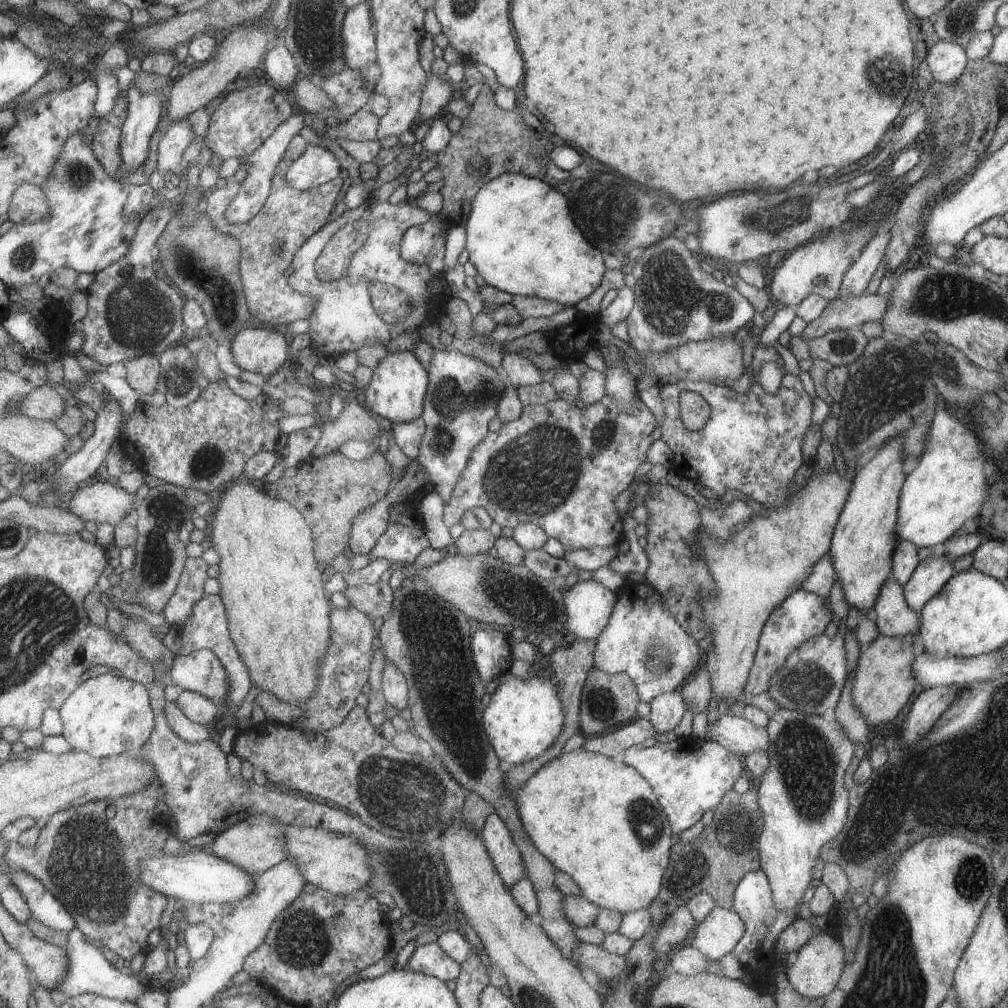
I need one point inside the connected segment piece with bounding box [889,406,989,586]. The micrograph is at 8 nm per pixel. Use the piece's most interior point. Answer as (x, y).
(946, 487)

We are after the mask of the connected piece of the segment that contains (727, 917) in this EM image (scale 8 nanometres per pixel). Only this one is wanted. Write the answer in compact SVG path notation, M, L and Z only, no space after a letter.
M717 906L703 924L697 924L689 944L703 952L709 960L719 960L721 956L731 954L731 950L743 938L743 932L745 926L741 916L737 916L733 910Z

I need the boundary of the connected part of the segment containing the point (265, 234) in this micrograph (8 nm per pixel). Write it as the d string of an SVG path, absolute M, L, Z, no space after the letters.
M283 160L277 166L277 174L273 178L273 192L257 216L257 220L251 220L247 224L233 226L227 222L227 206L231 202L231 184L239 184L245 180L245 164L241 164L241 170L229 178L229 188L225 190L213 190L209 192L211 198L207 196L207 212L215 220L215 230L227 236L233 236L241 244L241 258L239 258L239 272L243 278L243 288L247 294L249 310L251 314L267 324L277 324L277 326L291 326L301 320L311 320L313 312L317 310L319 302L313 302L309 294L297 292L289 284L289 272L291 266L295 264L295 256L299 256L299 250L317 234L321 232L335 206L343 200L343 192L347 190L347 180L337 178L317 190L309 192L299 192L293 190L287 184L287 160Z

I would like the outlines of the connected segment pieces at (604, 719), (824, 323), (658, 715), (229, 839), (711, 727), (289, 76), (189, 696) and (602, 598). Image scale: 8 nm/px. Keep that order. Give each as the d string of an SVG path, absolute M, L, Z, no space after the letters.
M593 668L589 672L589 678L583 690L581 730L587 736L599 736L599 734L617 730L629 722L635 722L639 718L639 704L641 704L641 694L635 682L627 674L607 674L599 668Z
M861 294L855 298L831 300L823 314L805 326L801 338L815 340L827 332L861 328L867 322L881 322L883 314L887 314L887 308L889 296L881 294Z
M667 692L657 696L651 702L651 714L649 720L659 730L659 734L673 732L679 728L679 724L691 714L687 700L681 692Z
M255 816L251 820L245 820L241 824L237 824L235 828L225 830L221 836L213 838L211 844L207 844L207 850L213 856L219 856L219 860L227 860L231 864L235 864L235 868L243 868L243 872L247 872L253 880L261 874L265 874L267 870L275 868L277 864L285 862L287 856L287 848L283 846L283 840L279 840L283 826L277 824L271 816Z
M727 712L719 716L717 722L707 724L707 742L717 742L719 746L735 752L735 756L751 756L751 752L767 752L769 740L765 730L753 726L745 718L729 716Z
M277 44L267 54L263 72L269 76L269 80L273 82L273 86L277 86L279 90L287 90L297 80L299 66L297 66L293 54L287 48L283 44Z
M179 692L179 698L175 700L183 712L195 722L195 724L211 724L219 720L219 704L203 694L197 692Z
M583 576L577 586L565 592L567 632L579 640L597 642L611 622L619 594L589 576Z

